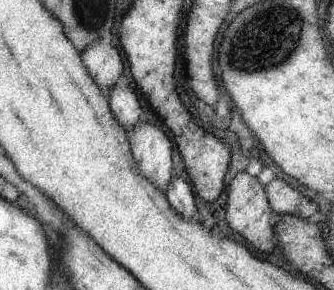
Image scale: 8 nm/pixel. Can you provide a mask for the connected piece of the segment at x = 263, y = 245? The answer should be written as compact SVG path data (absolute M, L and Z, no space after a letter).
M238 173L228 185L228 209L226 210L226 221L228 225L239 233L256 249L262 253L272 253L276 246L274 227L270 225L272 210L265 192L265 187L258 178L248 173Z

